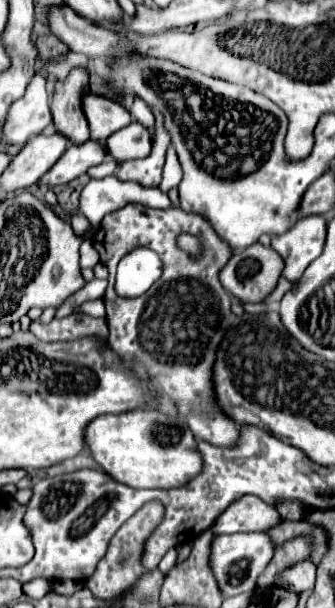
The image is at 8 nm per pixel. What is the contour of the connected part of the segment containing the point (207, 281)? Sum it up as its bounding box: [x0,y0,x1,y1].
[92,203,238,447]

